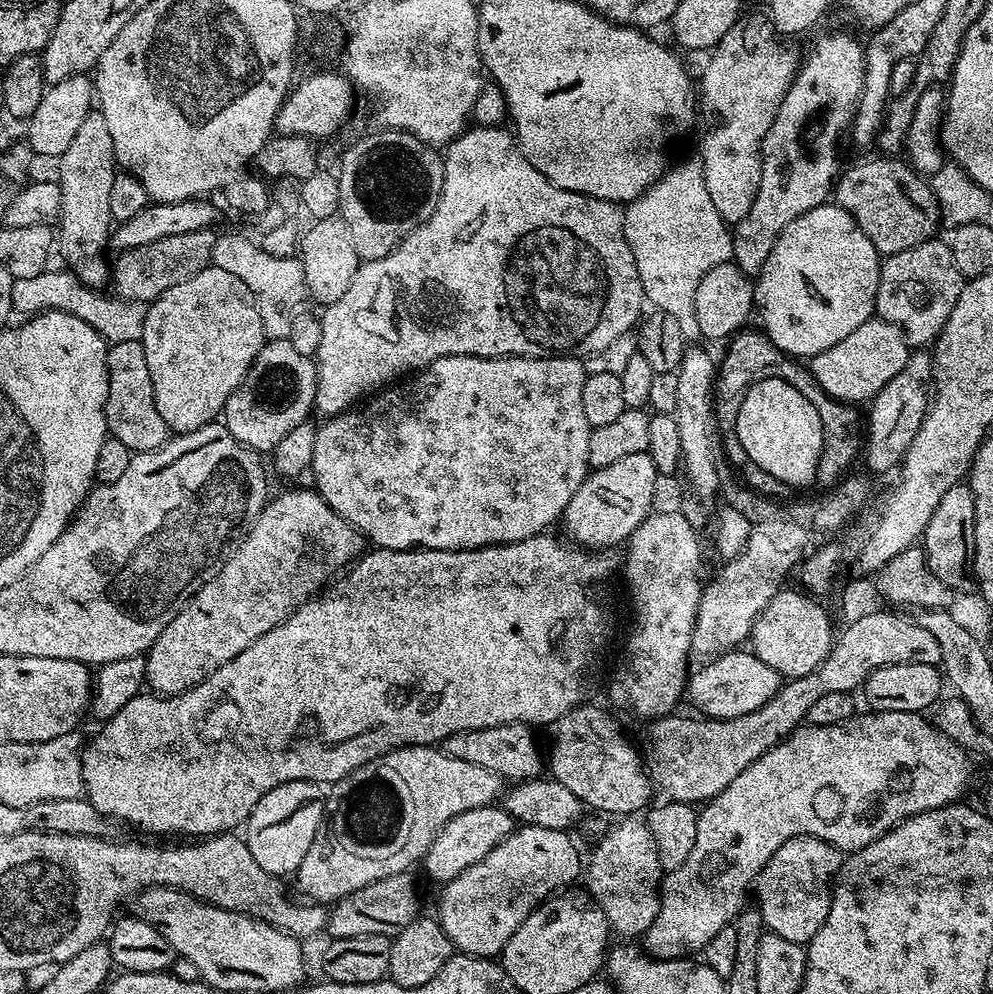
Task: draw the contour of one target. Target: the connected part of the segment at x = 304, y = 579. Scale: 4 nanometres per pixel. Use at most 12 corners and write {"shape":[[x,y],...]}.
{"shape":[[308,488],[273,495],[146,653],[177,696],[360,559]]}

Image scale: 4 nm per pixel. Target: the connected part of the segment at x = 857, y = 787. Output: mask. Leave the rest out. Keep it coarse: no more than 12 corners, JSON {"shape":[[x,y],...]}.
{"shape":[[919,712],[803,723],[698,812],[642,937],[699,953],[795,836],[851,854],[955,804]]}

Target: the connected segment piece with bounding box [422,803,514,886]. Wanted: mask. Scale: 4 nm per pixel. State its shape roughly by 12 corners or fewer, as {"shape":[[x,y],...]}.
{"shape":[[487,804],[446,822],[422,869],[440,886],[480,862],[514,830]]}

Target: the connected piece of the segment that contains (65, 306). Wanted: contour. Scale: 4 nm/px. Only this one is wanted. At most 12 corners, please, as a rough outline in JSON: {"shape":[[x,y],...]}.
{"shape":[[71,271],[12,282],[12,311],[69,312],[109,345],[144,334],[147,307]]}

